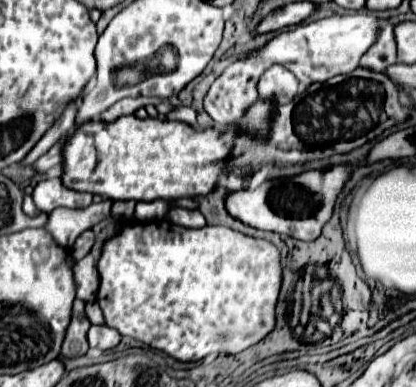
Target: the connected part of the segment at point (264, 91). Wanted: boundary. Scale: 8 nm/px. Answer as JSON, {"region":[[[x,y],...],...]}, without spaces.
{"region":[[[281,65],[269,67],[257,83],[257,93],[261,99],[271,99],[275,103],[287,103],[297,95],[297,77]]]}

